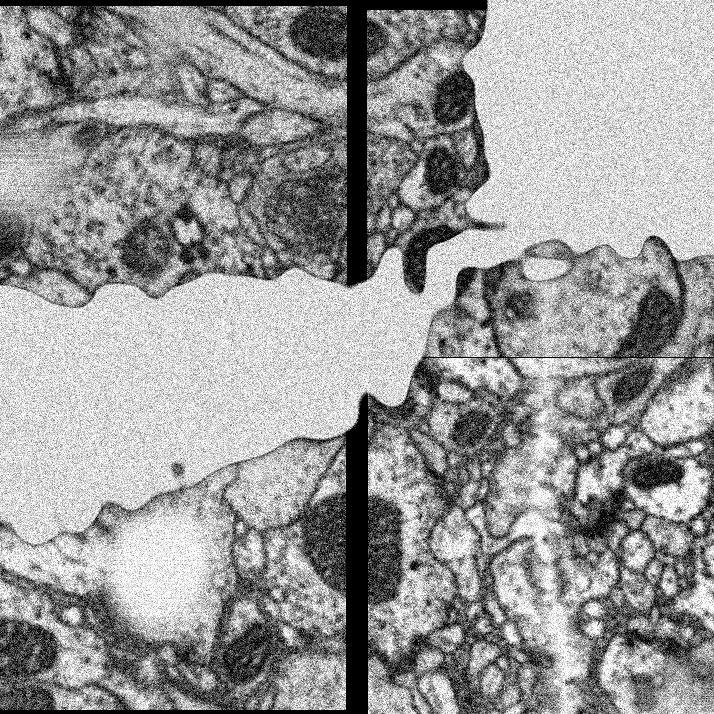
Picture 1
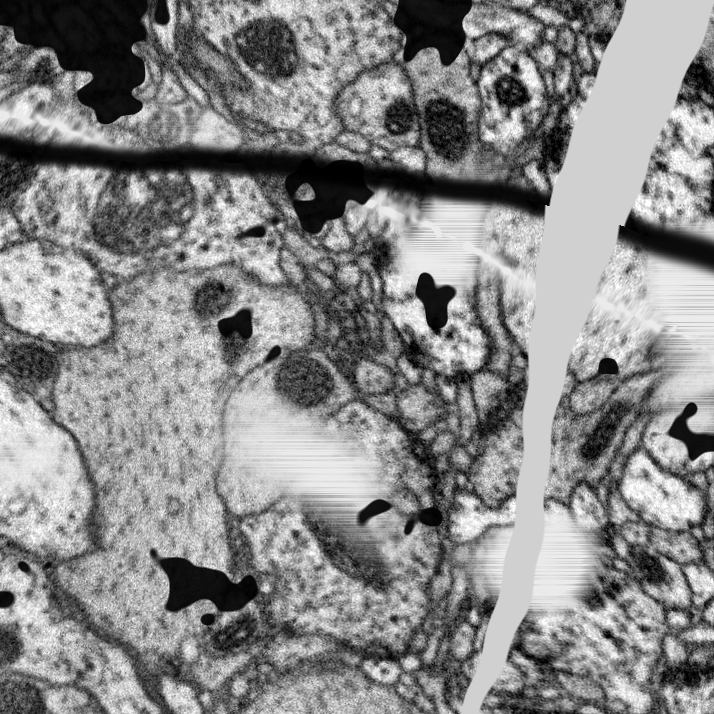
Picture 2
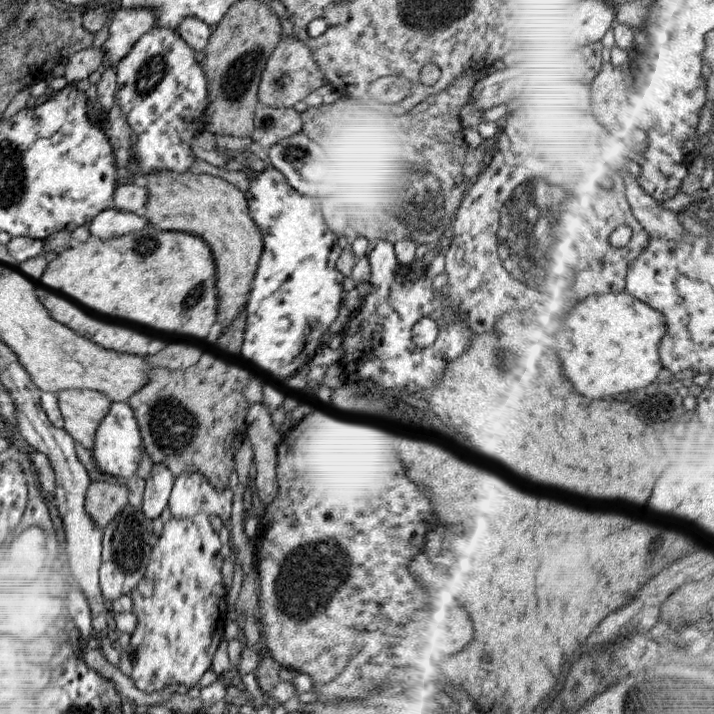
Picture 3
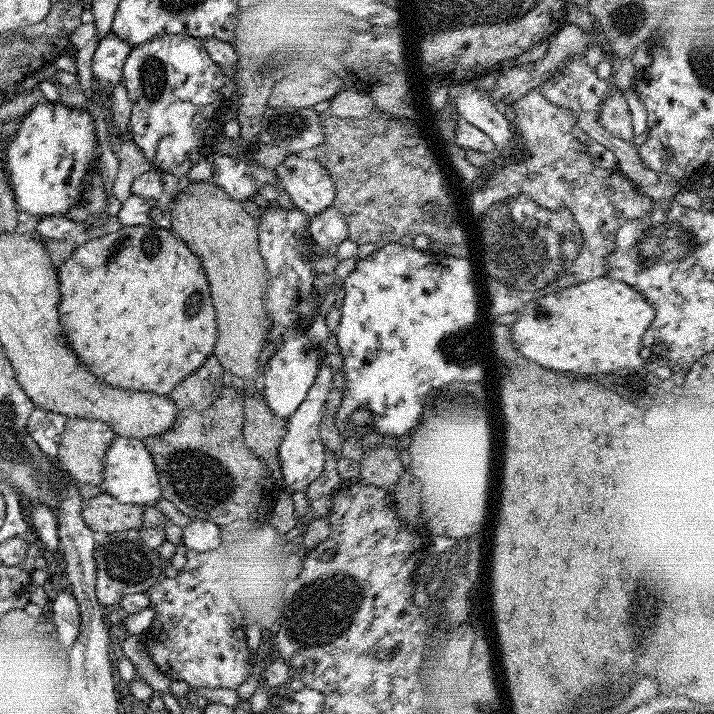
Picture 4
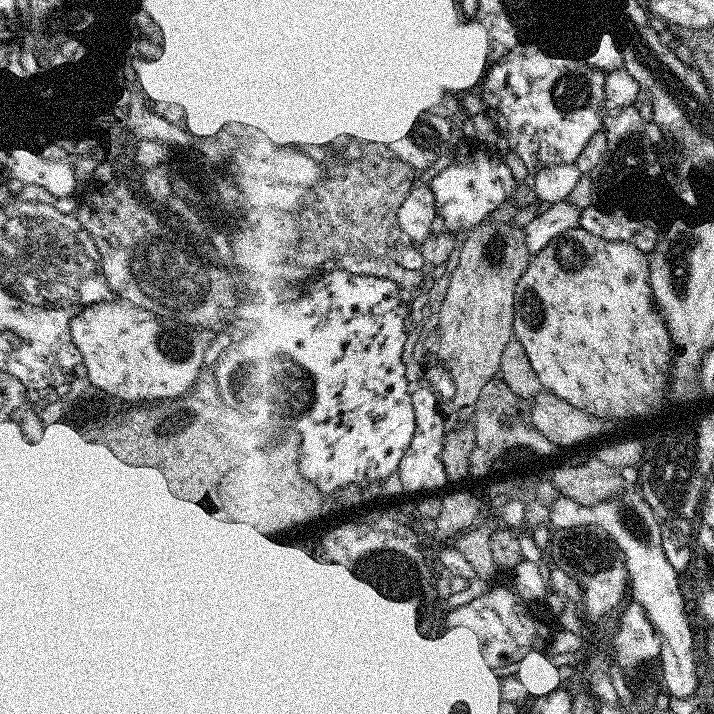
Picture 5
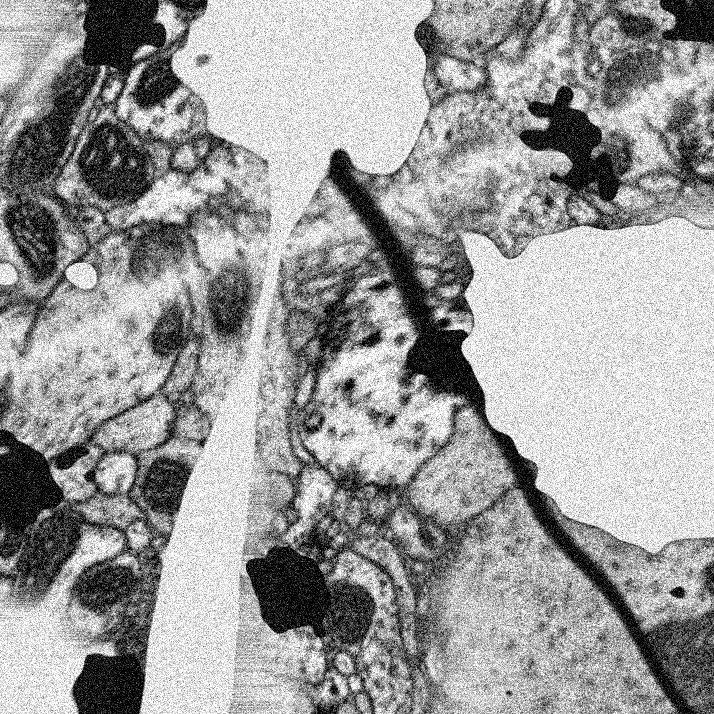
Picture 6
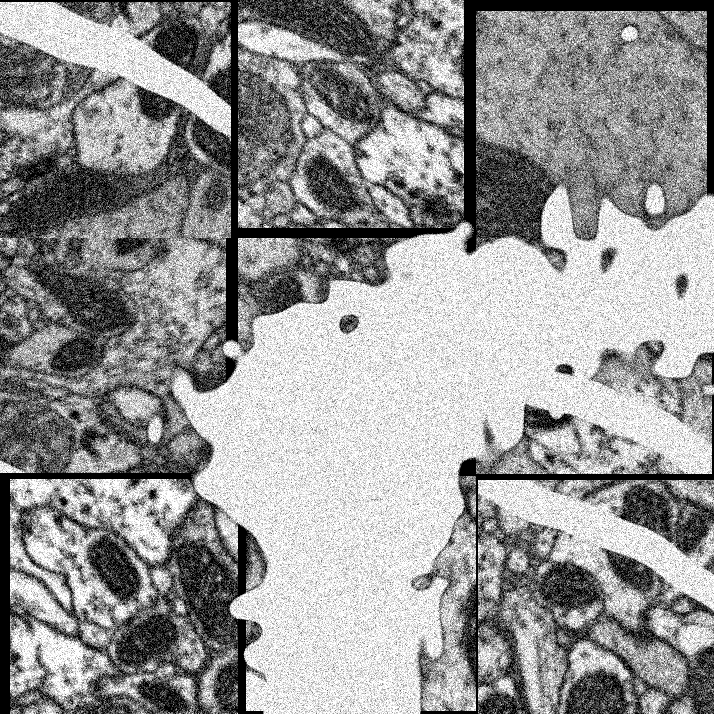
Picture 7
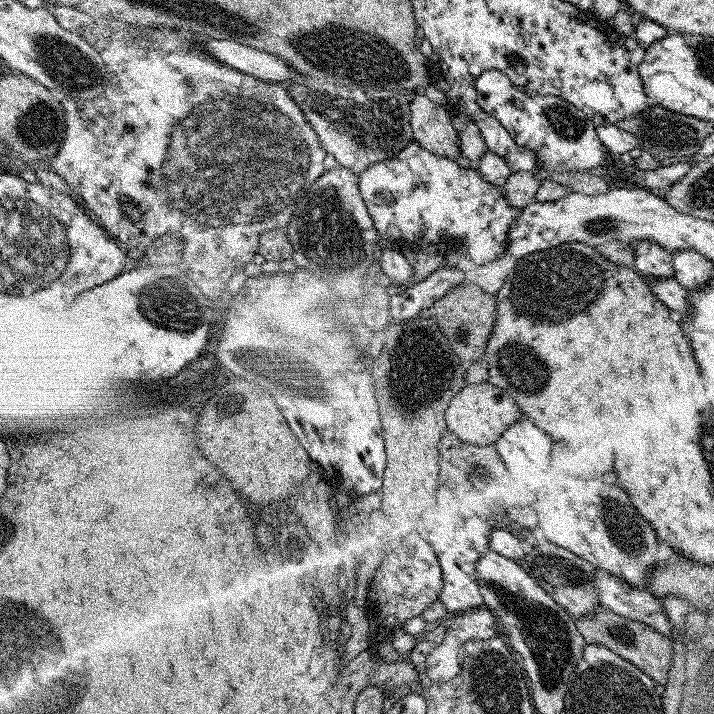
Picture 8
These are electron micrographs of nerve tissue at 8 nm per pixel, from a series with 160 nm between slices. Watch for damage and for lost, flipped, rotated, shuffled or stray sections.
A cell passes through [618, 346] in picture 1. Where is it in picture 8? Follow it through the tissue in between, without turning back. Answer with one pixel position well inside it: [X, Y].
[606, 363]

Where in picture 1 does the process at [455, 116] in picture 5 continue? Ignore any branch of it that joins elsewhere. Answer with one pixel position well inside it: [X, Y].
[437, 93]

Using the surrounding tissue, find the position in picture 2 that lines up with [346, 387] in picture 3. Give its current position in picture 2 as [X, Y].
[354, 362]

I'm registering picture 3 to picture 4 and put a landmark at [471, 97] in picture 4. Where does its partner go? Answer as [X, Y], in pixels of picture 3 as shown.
[497, 81]

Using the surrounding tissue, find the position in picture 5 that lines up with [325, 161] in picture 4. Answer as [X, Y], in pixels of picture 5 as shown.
[411, 172]

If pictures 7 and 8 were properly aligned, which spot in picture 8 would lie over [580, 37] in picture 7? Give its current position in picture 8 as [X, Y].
[115, 493]

